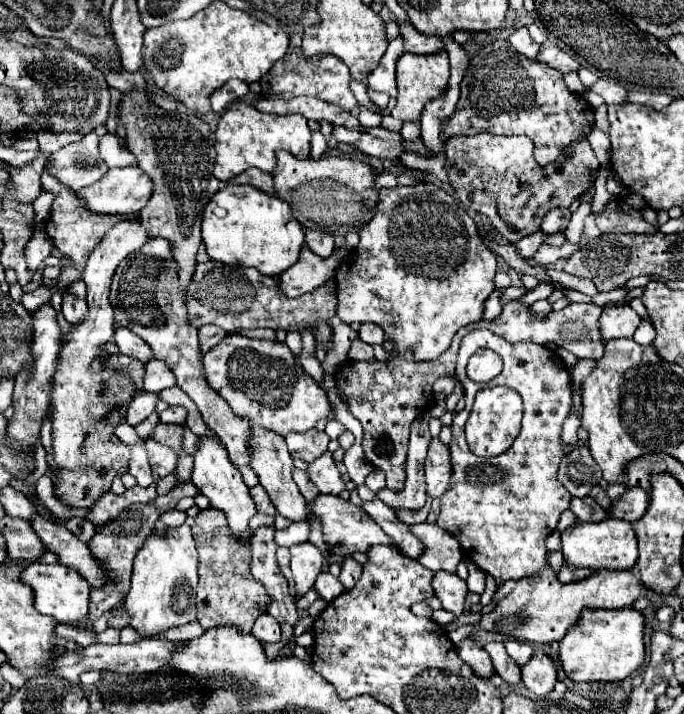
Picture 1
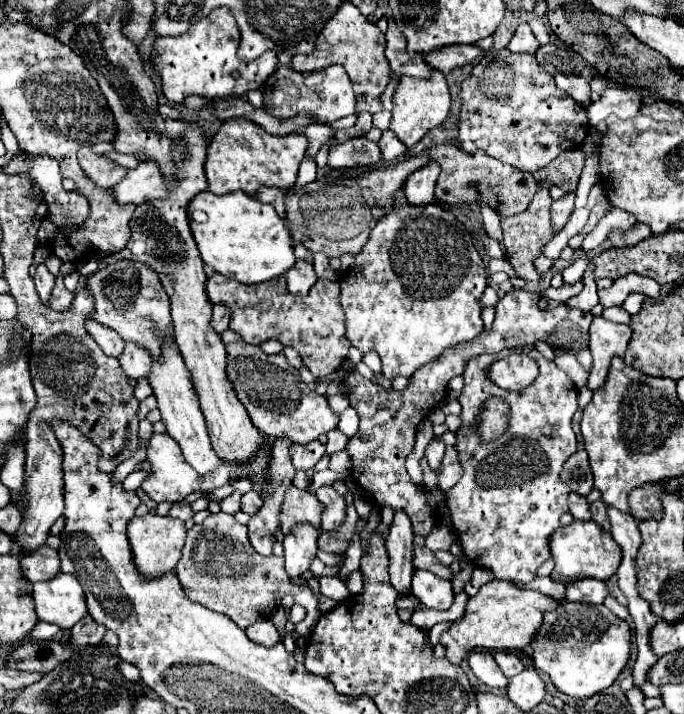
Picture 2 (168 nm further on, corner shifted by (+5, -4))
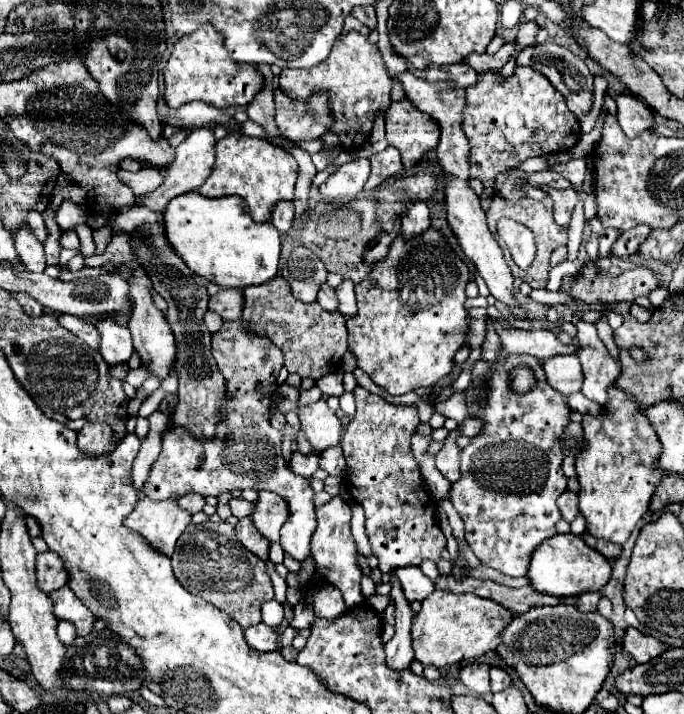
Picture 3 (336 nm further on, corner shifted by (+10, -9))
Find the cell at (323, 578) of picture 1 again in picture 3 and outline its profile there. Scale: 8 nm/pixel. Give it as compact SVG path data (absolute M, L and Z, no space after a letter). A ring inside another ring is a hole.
M324 586L314 592L314 614L318 618L336 620L340 618L340 614L346 614L346 610L348 608L342 600L340 590L336 590L334 586Z

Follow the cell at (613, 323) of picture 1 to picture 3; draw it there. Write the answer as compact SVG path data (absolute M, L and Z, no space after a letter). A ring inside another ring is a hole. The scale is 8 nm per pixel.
M578 322L576 330L578 330L576 334L578 342L582 346L582 350L578 352L584 370L582 394L588 400L594 400L604 406L608 402L608 390L620 378L620 362L608 354L606 346L596 334L594 324Z

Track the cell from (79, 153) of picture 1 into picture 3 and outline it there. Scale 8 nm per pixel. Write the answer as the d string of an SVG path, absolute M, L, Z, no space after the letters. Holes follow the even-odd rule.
M144 166L142 170L138 172L126 172L126 170L120 170L118 172L120 180L124 184L128 184L132 188L132 192L136 194L136 204L140 206L142 204L142 198L150 194L150 190L156 190L162 182L164 182L164 174L158 170L158 168L148 168Z

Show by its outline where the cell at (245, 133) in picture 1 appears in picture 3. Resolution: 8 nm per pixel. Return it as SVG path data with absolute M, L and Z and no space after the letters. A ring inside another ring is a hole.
M238 132L216 142L216 166L208 180L198 188L206 198L222 198L224 194L238 194L246 200L254 222L270 222L272 206L282 200L294 200L294 184L298 176L298 164L284 148L262 140L240 136Z

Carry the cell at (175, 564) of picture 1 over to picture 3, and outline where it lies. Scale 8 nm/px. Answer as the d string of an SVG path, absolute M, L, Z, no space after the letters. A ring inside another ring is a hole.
M150 498L138 500L124 526L138 530L158 552L172 556L176 540L190 524L192 514L176 504L176 498L152 502Z

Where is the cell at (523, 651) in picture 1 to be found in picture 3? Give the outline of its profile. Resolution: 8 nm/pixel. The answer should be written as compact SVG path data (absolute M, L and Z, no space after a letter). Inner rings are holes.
M492 666L492 668L490 668L490 690L496 694L496 692L502 692L504 688L508 688L508 686L510 686L510 676L508 676L508 672L502 670L502 668Z

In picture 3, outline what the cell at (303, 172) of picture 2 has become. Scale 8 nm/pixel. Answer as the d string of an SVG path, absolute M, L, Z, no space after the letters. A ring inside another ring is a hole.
M280 202L280 204L276 204L276 208L272 212L272 224L276 226L276 230L280 234L284 234L284 232L290 230L292 218L294 218L294 204L292 202Z

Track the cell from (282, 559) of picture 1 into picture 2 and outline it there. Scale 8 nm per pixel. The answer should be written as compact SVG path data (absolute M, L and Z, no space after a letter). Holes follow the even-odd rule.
M223 511L209 515L201 525L193 525L187 531L183 557L177 565L177 577L191 601L231 617L241 629L269 619L271 611L285 595L291 595L295 603L307 609L307 617L299 623L299 635L309 635L311 627L315 627L319 619L317 599L309 587L299 587L289 579L283 557L259 557L249 543L247 527Z

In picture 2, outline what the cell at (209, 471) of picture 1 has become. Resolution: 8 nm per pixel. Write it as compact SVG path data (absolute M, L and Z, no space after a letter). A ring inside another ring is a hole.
M167 343L163 347L163 359L153 361L153 371L149 375L149 385L157 397L161 421L167 427L167 433L179 443L185 461L197 471L197 473L211 473L211 469L217 469L221 465L221 459L217 453L213 453L213 445L209 441L205 417L201 417L201 407L197 401L197 395L193 391L193 383L189 377L189 369L183 363L183 357L179 355L179 349Z

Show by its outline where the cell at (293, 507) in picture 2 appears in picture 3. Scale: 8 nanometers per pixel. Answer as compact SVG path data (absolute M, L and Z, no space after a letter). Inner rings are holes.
M260 490L250 518L270 542L278 542L278 530L288 520L288 512L288 504L278 494Z

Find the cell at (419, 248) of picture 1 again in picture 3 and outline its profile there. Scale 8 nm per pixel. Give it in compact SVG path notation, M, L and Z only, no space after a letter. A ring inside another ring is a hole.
M428 228L414 242L406 242L402 236L398 236L390 246L386 260L376 262L368 278L356 284L358 316L348 318L346 326L348 346L358 360L358 368L362 368L372 382L390 396L402 396L418 388L432 388L438 380L448 376L452 372L452 358L458 348L462 348L468 330L468 314L464 310L464 290L468 278L468 266L450 250L448 242L438 230Z

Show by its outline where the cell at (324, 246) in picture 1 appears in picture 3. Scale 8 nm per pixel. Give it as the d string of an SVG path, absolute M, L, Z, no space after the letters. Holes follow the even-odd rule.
M324 284L324 286L320 288L318 302L320 302L320 306L322 306L324 310L338 310L338 298L336 298L336 292L334 292L328 284Z

